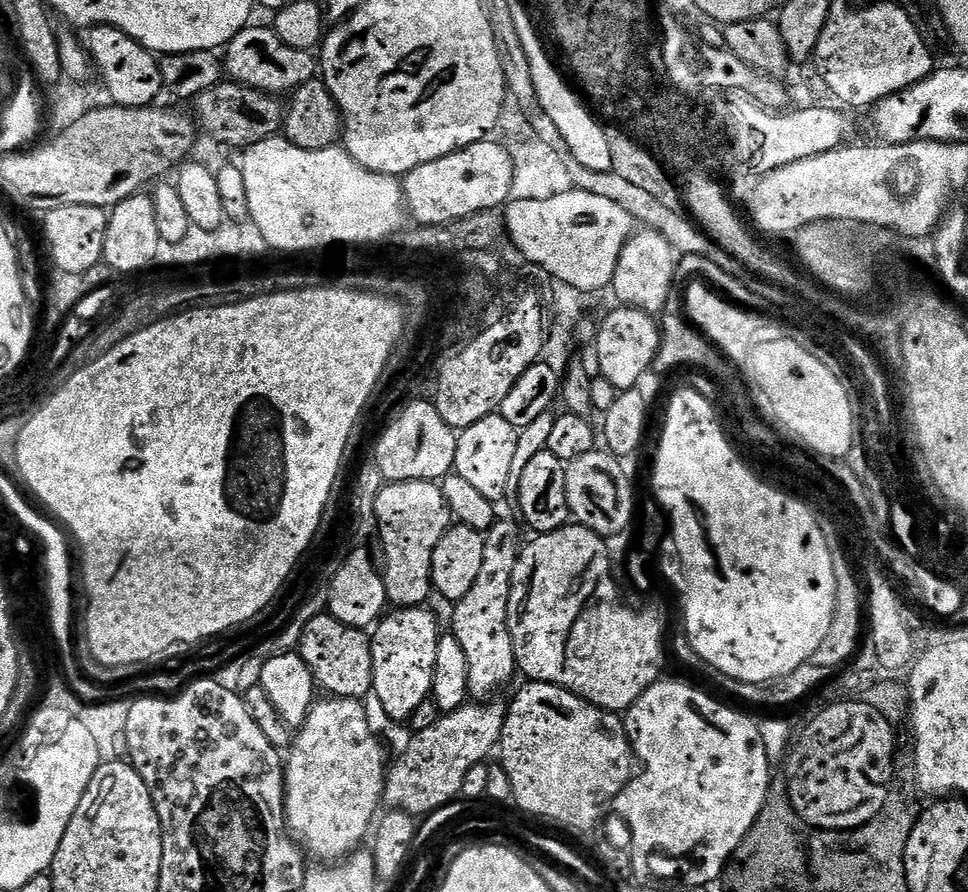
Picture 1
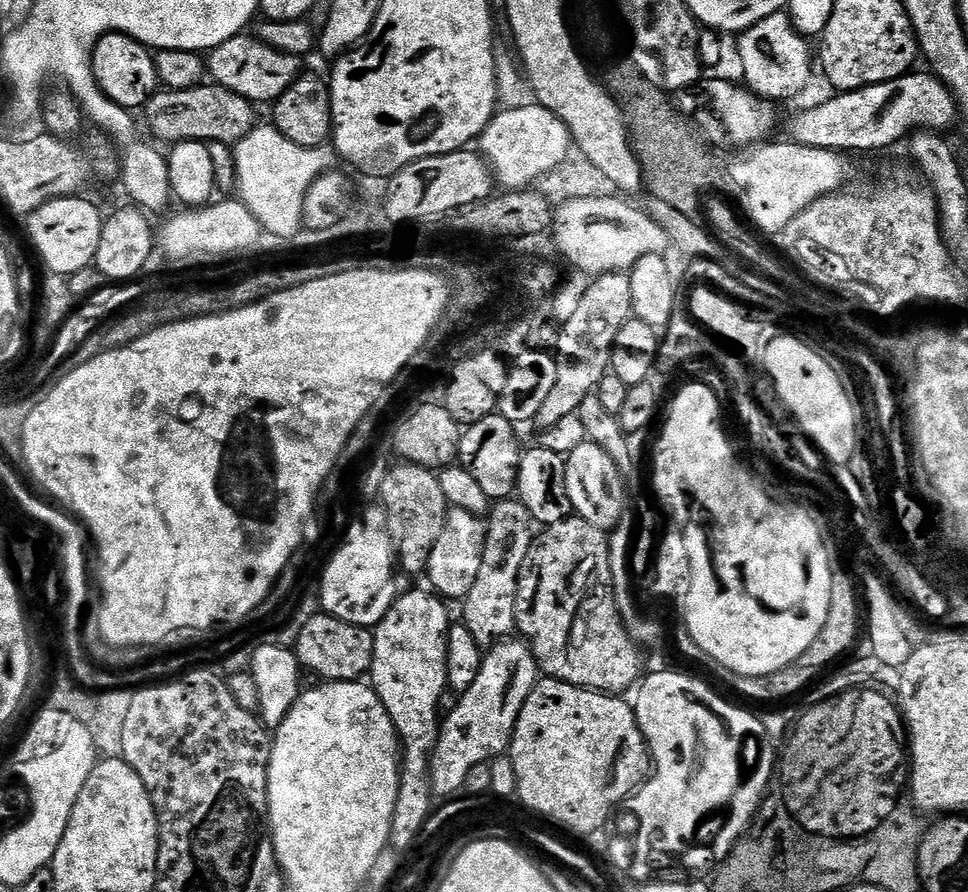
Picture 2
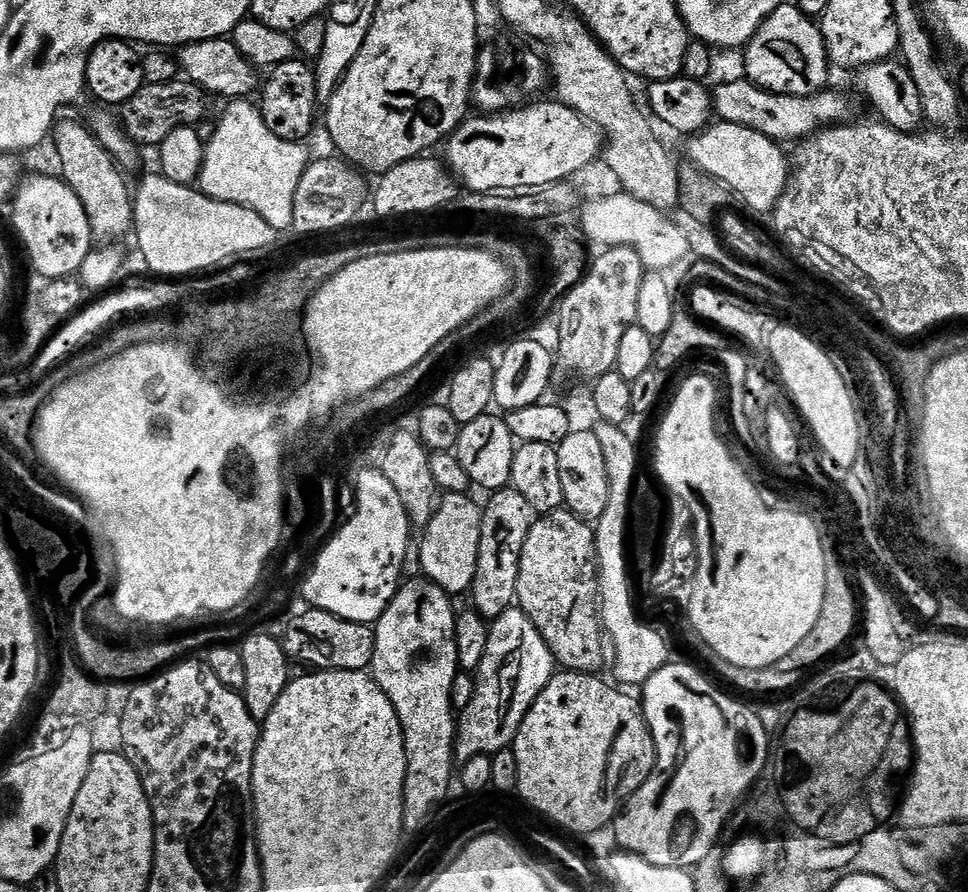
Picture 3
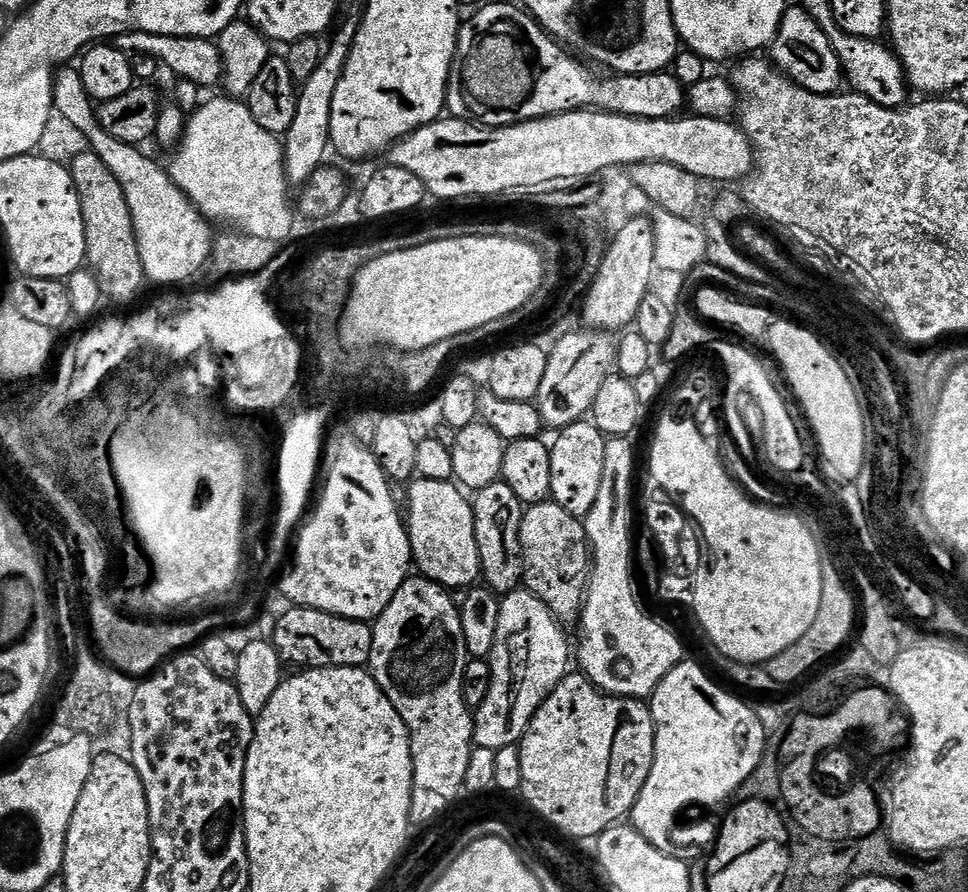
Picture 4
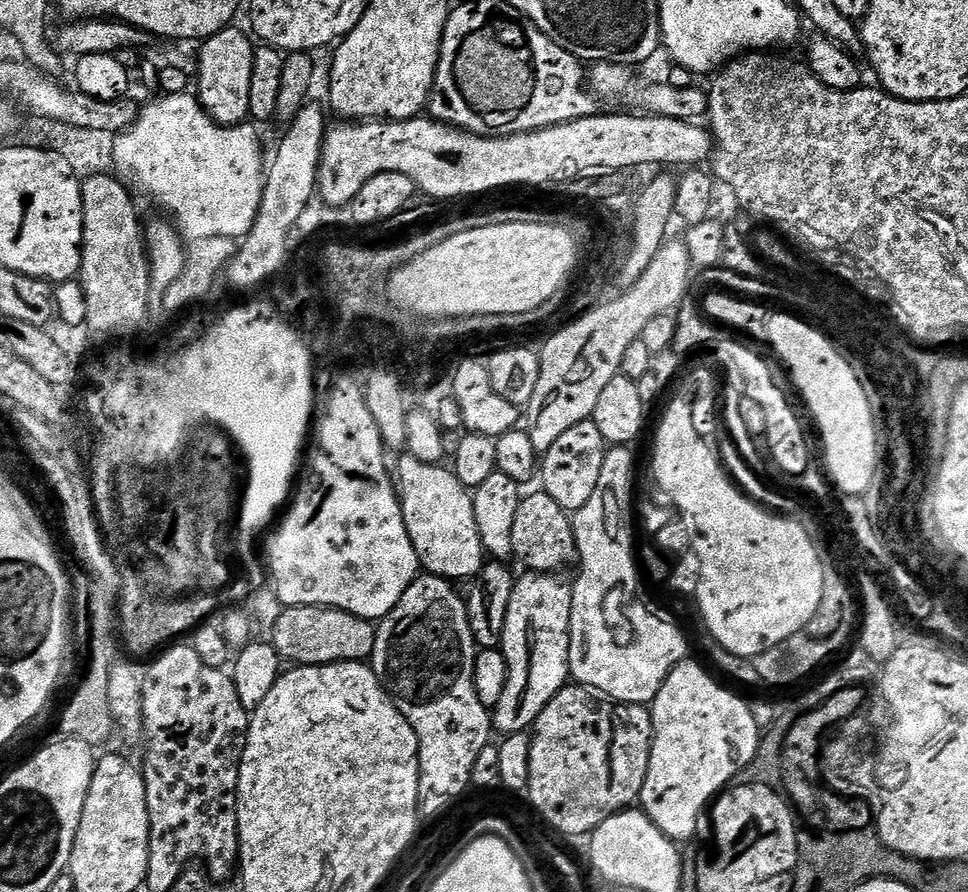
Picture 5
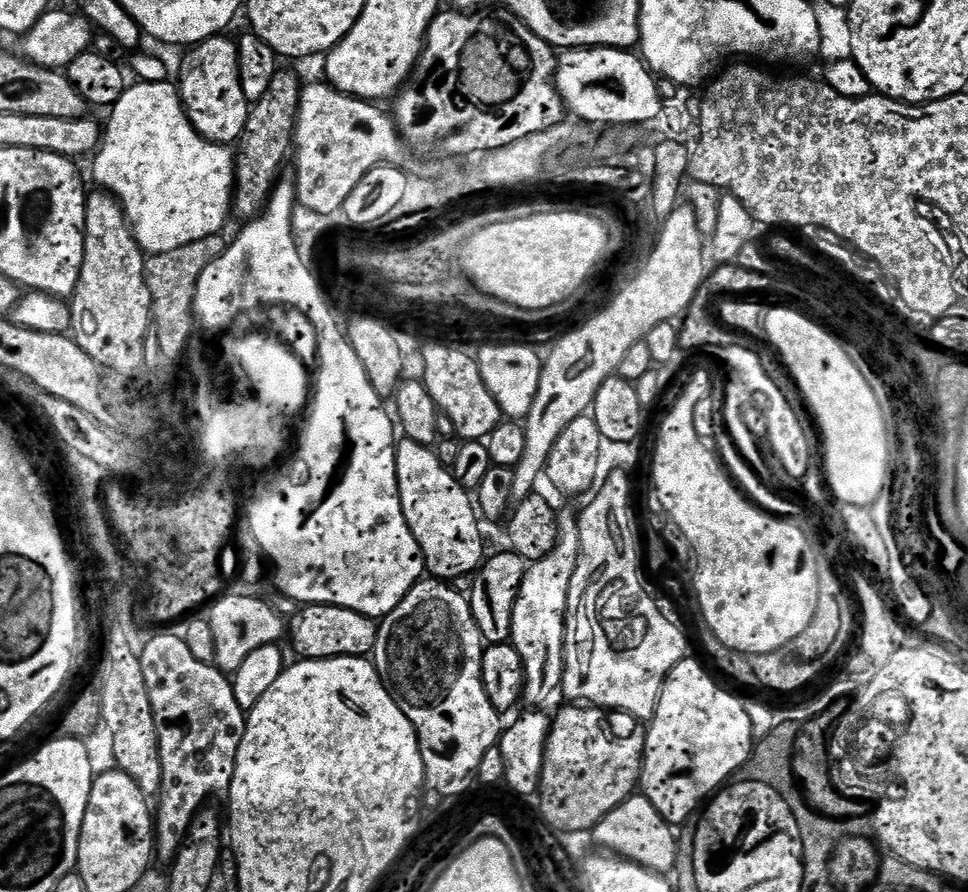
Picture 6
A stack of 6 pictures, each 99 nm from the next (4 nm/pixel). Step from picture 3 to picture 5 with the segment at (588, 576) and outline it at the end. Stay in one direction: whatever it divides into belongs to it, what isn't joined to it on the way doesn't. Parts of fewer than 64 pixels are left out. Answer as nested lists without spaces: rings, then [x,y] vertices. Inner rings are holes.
[[[543,490],[532,492],[521,499],[518,506],[518,515],[514,518],[514,546],[512,547],[513,557],[521,560],[525,569],[534,572],[547,572],[549,574],[563,573],[563,568],[568,568],[577,563],[576,535],[572,529],[572,516],[562,506],[554,502],[554,498],[547,495]]]

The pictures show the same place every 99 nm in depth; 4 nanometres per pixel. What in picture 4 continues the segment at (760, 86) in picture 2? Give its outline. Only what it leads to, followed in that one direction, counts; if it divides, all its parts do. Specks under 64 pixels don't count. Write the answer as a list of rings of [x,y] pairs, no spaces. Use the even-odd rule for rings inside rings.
[[[790,6],[784,11],[782,22],[770,45],[771,52],[771,63],[798,86],[810,90],[816,96],[833,95],[839,89],[836,87],[842,84],[840,59],[836,57],[836,51],[832,49],[832,44],[818,26],[818,22],[814,22],[814,18],[810,18],[804,8]]]

